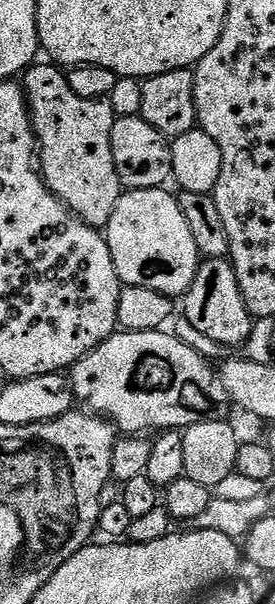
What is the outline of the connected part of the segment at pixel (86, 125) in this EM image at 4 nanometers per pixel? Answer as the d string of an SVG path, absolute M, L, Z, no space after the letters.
M39 66L27 68L21 86L35 128L37 159L41 164L43 181L70 211L90 227L106 228L121 194L111 148L111 130L117 118L115 110L110 102L102 99L77 97L70 78L58 66Z

